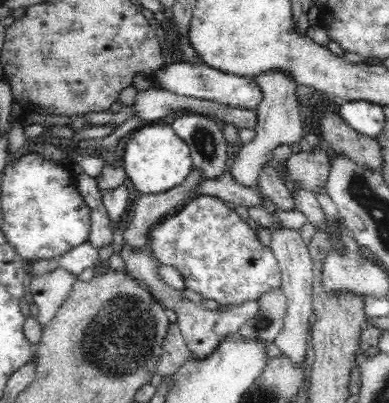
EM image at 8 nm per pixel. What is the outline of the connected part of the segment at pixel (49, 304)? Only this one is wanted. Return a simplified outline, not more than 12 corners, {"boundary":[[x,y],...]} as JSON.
{"boundary":[[61,266],[31,278],[41,332],[69,298],[79,276]]}

